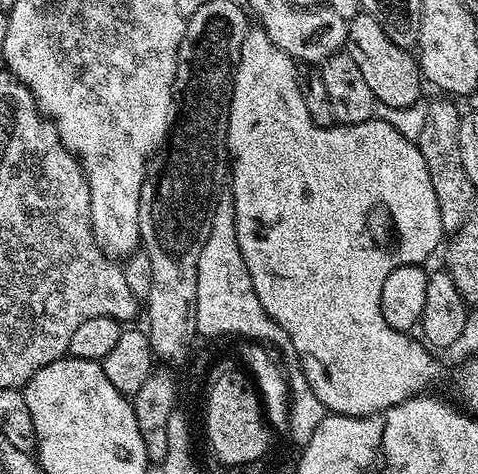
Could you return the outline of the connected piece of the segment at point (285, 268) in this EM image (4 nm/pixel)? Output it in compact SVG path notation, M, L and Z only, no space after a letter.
M251 27L241 43L239 63L235 67L235 82L227 124L227 151L229 193L235 203L235 226L239 232L239 246L247 270L253 279L253 287L261 303L267 308L271 320L282 325L289 339L293 339L293 347L297 347L305 379L309 379L309 387L313 387L313 395L321 399L324 410L340 413L343 417L368 417L422 394L426 390L423 388L433 384L439 377L436 354L422 340L414 341L411 333L402 333L389 327L389 323L385 323L385 315L381 315L381 287L385 287L389 271L402 265L423 265L426 257L438 247L439 240L441 245L445 237L441 227L441 211L437 211L437 195L433 192L432 181L429 180L429 167L425 167L425 159L421 156L418 144L401 135L397 127L378 119L356 125L336 123L327 129L313 123L313 119L309 119L309 110L305 108L305 102L301 99L301 87L297 87L296 62L292 61L289 55L285 55L285 51L276 47L262 28Z

